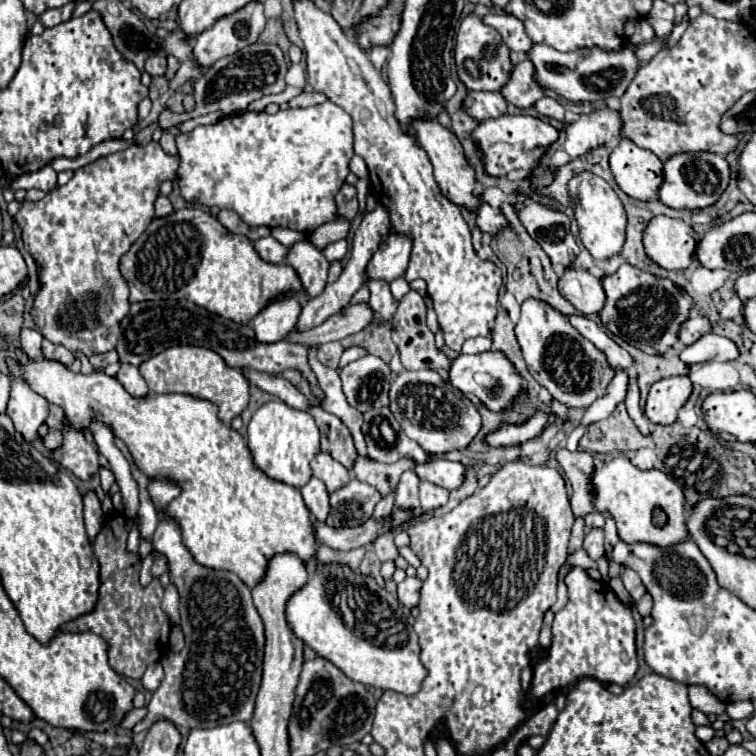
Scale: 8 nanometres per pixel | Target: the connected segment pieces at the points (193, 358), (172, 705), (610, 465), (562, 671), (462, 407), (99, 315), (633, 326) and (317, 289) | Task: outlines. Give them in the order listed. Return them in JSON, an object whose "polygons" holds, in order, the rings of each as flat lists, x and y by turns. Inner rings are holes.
{"polygons":[[[173,346,163,350,161,354,149,358,139,366,141,376,145,378,147,386,151,392,161,394,161,392,183,392,191,396,205,398,219,408,219,420,225,424,231,424,235,416,239,416,247,404,249,404,249,382,241,374,239,368,229,368,225,360,201,346]],[[165,480,149,482,149,494,159,514,153,546,169,560,171,582,181,596,181,630,187,646,179,654,171,654,169,660,161,660,165,680,153,692,145,718,131,728,133,734,149,730,159,718,173,720,173,724,185,728,213,728,235,720,249,722,261,684,265,636,261,616,251,600,251,590,237,574,215,572,193,560,181,542,177,522,163,514,165,504,177,498,179,492,175,484]],[[615,456,611,460,605,460,601,468,597,466,589,478,591,482,591,494,593,494,593,506,597,512,609,512,611,518,617,524,617,534,623,542,635,544,635,542,647,542,657,546,673,546,685,538,689,538,689,532,685,528,685,500,681,488,667,478,661,470,639,470,635,468,627,456],[653,510,663,510,667,514,667,524,657,526,651,520]],[[583,568,571,570,565,584,569,588,569,602,553,618,551,648,547,658,533,668,529,694,543,698,551,690,567,688,583,676,597,678,605,684,629,684,637,672,635,622,631,610,605,582,591,580]],[[435,370,401,372,389,388,389,408,399,422,401,430,415,440,425,452,441,454,453,448,465,450,481,428,481,416,473,402,457,392]],[[149,142,147,146,133,144,127,150,97,158,95,162,75,170,73,178,65,186,51,190,43,200,23,202,15,222,23,230,25,248,43,268,41,288,31,314,47,340,63,344,71,352,81,350,85,356,115,348,121,334,119,324,129,312,129,286,119,272,119,258,153,220,153,202,159,196,159,186,163,180,175,178,177,166,179,158,165,154,157,142],[113,288,115,304,109,302]],[[623,264,615,274,605,276,603,290,607,294,607,302,599,314,603,326,647,354,665,352,677,342,677,328,687,320,687,312,693,304,691,296,677,288,671,280,657,278,633,268,631,264]],[[309,238,299,240,291,246,291,250,285,256,285,264,289,264,297,270,303,288,307,292,307,298,318,296,327,284,327,270,329,262,321,252,309,242]]]}

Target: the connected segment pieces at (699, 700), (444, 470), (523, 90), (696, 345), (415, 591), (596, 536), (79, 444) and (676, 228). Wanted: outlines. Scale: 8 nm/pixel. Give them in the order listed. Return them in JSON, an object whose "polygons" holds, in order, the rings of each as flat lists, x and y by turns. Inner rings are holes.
{"polygons":[[[689,688,689,700,691,706,701,710,703,714,721,716,725,712,725,704,721,704,721,700,717,700,707,688]],[[433,460,429,464,415,464,413,472,419,476,419,480,437,484,447,490,455,490,463,484,465,466,461,462,449,462,449,460]],[[529,60,513,66,507,84,501,88,501,96,523,110,531,108,543,96,543,88,533,80,533,64]],[[713,332,701,336,691,346,685,346,679,354,679,358,685,364,699,364,699,362,709,362,709,360,727,362,727,360,735,360,737,356,739,356,739,350,735,342]],[[405,578,399,586,397,586,397,594,399,594,399,602,407,608,413,608,419,604,419,590,421,590,421,580,419,578]],[[601,528,589,530,587,536,585,536,585,542,583,542,583,548,587,550,591,560,599,560,605,554,605,550,603,550,603,530]],[[69,422,65,424,63,436,63,446,51,452,53,458,61,466,71,470,79,480,93,478,99,472,99,454,93,448,91,440,85,434,73,430]],[[653,216,643,230,647,256,665,270,685,270,697,246,695,230,677,218]]]}

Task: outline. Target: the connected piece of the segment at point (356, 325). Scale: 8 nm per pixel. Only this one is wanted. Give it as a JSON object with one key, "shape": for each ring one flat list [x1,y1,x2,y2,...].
{"shape":[[355,304,333,314,329,320,325,320,325,324,311,328,309,332,305,332,305,336,297,336,297,332,291,332,287,340,299,342,305,346,315,346,315,344,325,344,331,340,341,340,349,334,357,334,367,324,371,324,369,304]]}

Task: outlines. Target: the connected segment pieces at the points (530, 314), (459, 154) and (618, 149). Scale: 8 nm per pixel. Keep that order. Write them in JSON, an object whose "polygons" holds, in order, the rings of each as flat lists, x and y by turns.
{"polygons":[[[527,298,521,304,521,316,515,324,515,336,523,350,527,368,531,376,549,390,549,394,565,406,571,408,587,408,597,398,605,394,615,370,605,364,605,356,597,352,597,348,585,340,569,320,537,298]],[[413,118,411,128,415,132,415,138,419,140,419,144,425,148,431,164,433,164,433,176,441,188,441,194,449,200,453,200,459,206,465,206,469,210,477,210,477,204,481,204,481,198,473,196,473,186,475,186,475,172,469,166,469,162,463,156,463,148,461,144,445,126,441,126,435,118]],[[621,138,609,154,609,166,627,196,637,200,657,198,663,180,663,162,653,152,639,148,629,138]]]}

